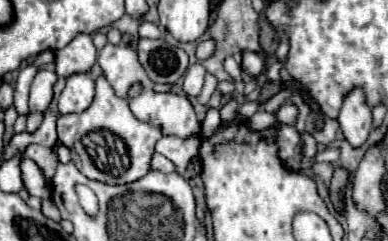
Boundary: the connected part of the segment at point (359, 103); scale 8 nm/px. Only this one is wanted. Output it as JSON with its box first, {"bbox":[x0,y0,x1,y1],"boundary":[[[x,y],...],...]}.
{"bbox":[337,88,371,148],"boundary":[[[359,88],[345,98],[337,122],[345,140],[353,148],[361,148],[367,142],[371,132],[371,108],[367,106],[365,94]]]}

